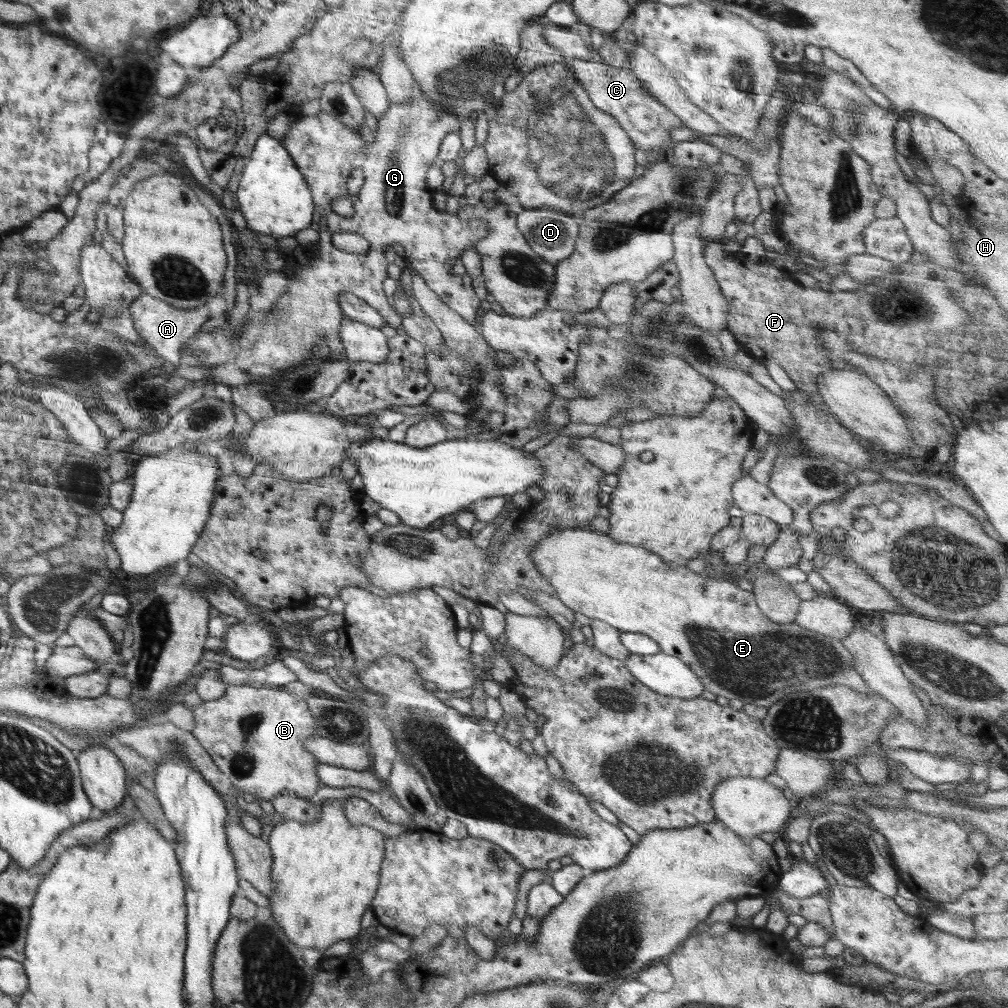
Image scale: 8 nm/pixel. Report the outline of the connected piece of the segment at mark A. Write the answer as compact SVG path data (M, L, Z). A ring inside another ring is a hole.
M145 292L129 304L128 310L139 336L153 347L158 356L176 367L182 362L180 350L183 344L201 330L201 326L208 320L208 307L206 305L184 310L170 306L167 302L154 298Z

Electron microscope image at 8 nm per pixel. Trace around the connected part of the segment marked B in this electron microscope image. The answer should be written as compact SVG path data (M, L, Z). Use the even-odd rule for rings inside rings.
M247 682L240 686L227 685L226 694L211 701L202 701L194 707L194 728L191 734L211 756L214 764L230 779L230 782L245 792L251 800L272 800L283 792L293 792L300 797L312 797L324 784L317 775L317 758L308 752L303 742L314 738L314 717L307 702L284 691L283 686L254 686Z

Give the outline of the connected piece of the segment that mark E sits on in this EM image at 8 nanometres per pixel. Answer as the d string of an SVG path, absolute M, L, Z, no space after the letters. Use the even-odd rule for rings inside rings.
M590 529L580 530L558 530L558 532L550 532L548 538L544 538L531 550L531 559L534 563L535 569L543 576L544 582L550 583L554 587L556 597L566 605L566 607L573 609L575 612L581 612L588 616L591 620L598 619L608 624L611 624L619 631L632 631L635 633L647 634L653 638L661 648L662 653L670 656L678 657L682 662L687 663L690 670L697 674L699 681L702 682L704 690L712 692L716 696L724 696L728 700L740 700L745 705L758 705L762 708L768 708L781 698L788 696L792 692L802 690L814 690L814 688L822 688L822 686L830 686L830 684L838 684L849 686L856 692L863 695L874 695L873 690L865 683L865 680L854 669L855 658L850 651L836 638L826 637L818 632L813 632L796 623L778 623L772 622L769 618L763 616L762 611L759 610L755 602L754 594L741 590L736 581L725 573L720 573L719 576L706 577L694 573L685 566L673 566L673 563L668 564L665 559L653 551L644 548L643 546L634 546L624 544L622 542L612 541L606 534L599 534L592 532Z

